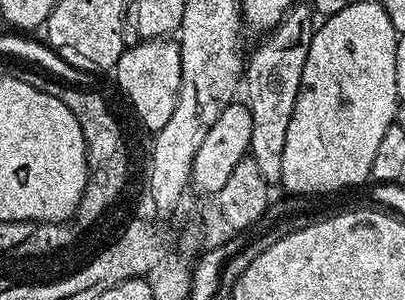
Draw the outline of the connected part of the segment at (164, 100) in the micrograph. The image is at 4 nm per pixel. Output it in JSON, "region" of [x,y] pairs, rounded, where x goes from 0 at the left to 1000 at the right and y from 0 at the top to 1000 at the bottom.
{"region":[[[412,127],[348,133],[314,157],[281,223],[281,253],[299,280],[304,323],[346,353],[346,413],[358,437],[383,440],[410,427],[410,410],[440,347],[449,280],[449,200],[442,137]]]}

